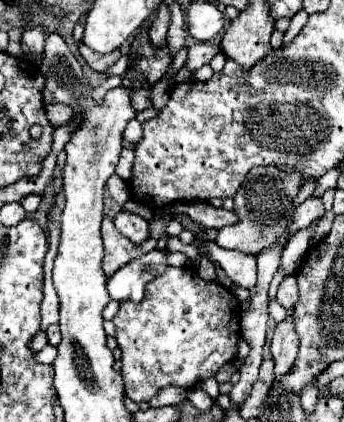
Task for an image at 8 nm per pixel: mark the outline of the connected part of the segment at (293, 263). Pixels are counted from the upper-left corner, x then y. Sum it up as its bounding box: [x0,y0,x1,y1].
[281,223,313,275]

